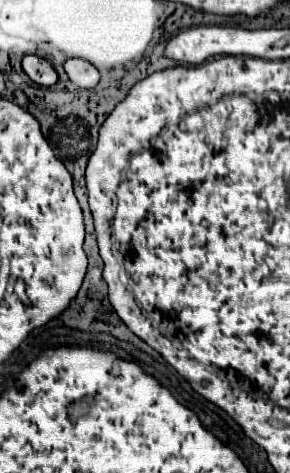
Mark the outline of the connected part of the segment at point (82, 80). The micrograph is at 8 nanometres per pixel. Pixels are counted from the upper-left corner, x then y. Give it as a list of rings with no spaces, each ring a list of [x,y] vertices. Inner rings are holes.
[[[72,58],[72,60],[66,60],[64,62],[64,70],[68,74],[68,78],[78,86],[78,88],[88,88],[92,90],[98,80],[100,80],[100,74],[98,70],[88,64],[86,60],[80,60],[80,58]]]

